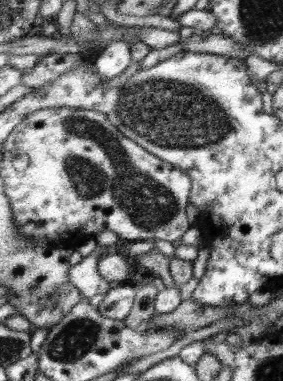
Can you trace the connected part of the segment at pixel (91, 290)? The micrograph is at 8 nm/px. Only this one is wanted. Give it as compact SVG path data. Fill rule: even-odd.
M97 246L79 264L69 269L69 282L77 288L85 298L93 298L95 294L105 294L111 284L99 275L99 257L109 246Z

